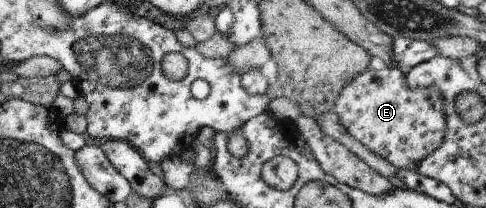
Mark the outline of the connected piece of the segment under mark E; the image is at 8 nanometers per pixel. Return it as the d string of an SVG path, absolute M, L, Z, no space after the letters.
M397 67L367 69L339 92L333 108L349 134L388 160L400 173L415 170L423 158L441 148L449 129L441 92L435 86L409 88L405 76Z

